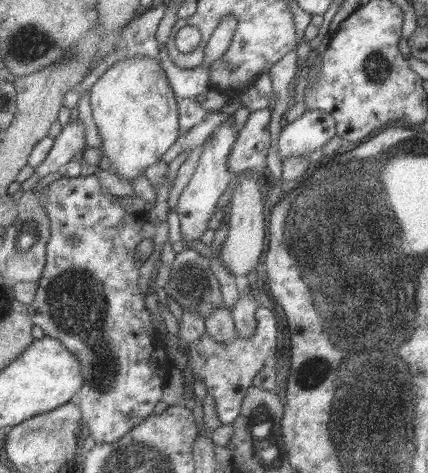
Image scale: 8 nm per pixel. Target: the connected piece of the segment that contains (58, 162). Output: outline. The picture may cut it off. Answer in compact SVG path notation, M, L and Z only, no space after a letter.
M80 119L76 123L71 121L66 123L55 137L54 145L44 161L35 169L36 175L42 178L62 170L79 149L85 149L87 147L85 129L86 126Z

